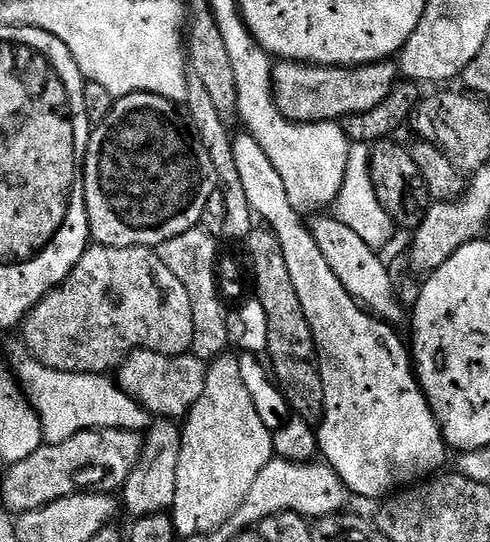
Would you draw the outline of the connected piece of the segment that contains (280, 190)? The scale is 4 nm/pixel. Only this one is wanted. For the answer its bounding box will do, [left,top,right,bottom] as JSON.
[232,133,446,501]

